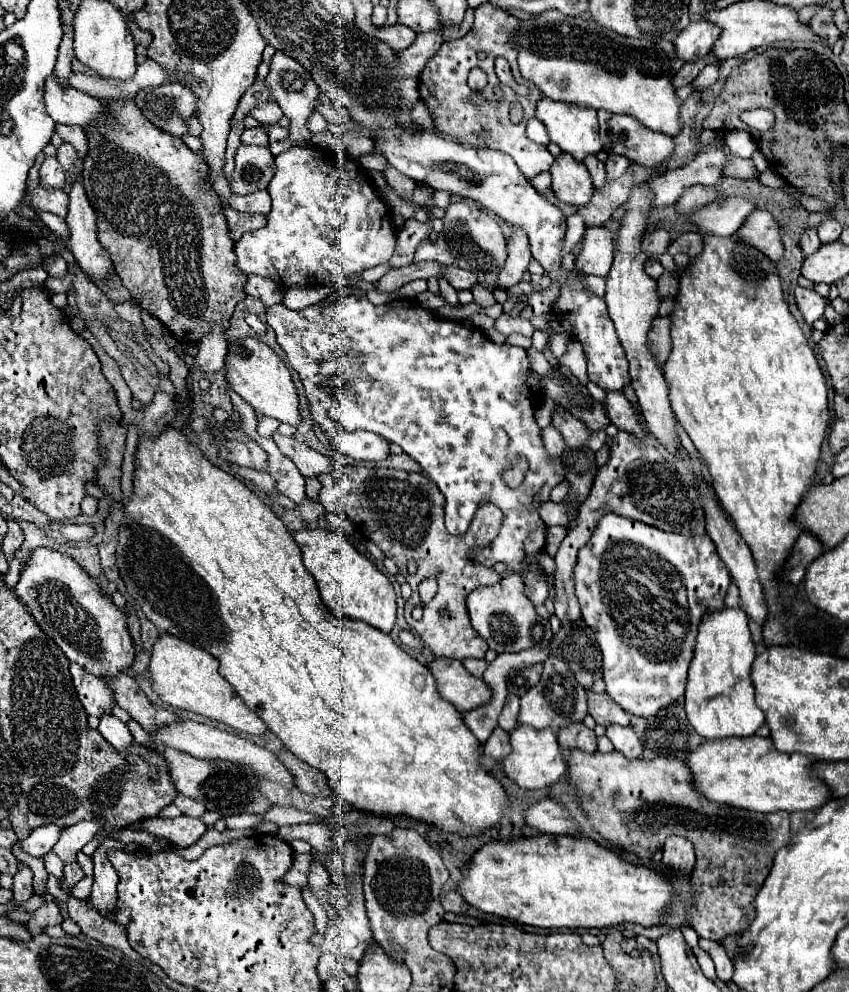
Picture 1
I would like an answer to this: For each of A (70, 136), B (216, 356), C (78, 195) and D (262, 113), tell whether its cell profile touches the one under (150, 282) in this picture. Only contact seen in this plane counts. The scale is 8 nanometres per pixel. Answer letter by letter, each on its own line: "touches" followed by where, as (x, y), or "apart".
A: touches (87, 143)
B: touches (211, 330)
C: touches (96, 217)
D: apart

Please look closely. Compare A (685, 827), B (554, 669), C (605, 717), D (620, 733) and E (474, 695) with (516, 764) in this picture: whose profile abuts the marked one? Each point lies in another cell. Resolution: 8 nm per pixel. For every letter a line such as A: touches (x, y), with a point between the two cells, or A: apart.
A: touches (567, 764)
B: touches (538, 728)
C: apart
D: apart
E: apart

